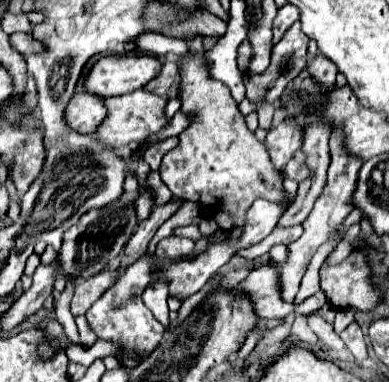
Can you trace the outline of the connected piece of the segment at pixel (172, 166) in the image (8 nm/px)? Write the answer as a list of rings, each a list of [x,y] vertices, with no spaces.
[[[194,38],[188,42],[192,56],[178,60],[182,72],[178,96],[182,98],[182,112],[188,112],[192,124],[178,136],[180,144],[164,156],[160,174],[174,198],[200,204],[206,218],[214,220],[222,232],[230,232],[246,224],[246,212],[254,200],[264,198],[286,206],[292,200],[284,194],[280,170],[274,168],[266,146],[248,130],[228,88],[208,76],[202,54],[216,42],[218,38]]]

